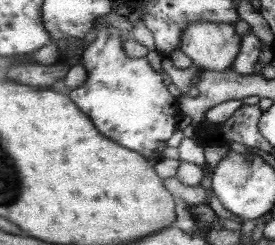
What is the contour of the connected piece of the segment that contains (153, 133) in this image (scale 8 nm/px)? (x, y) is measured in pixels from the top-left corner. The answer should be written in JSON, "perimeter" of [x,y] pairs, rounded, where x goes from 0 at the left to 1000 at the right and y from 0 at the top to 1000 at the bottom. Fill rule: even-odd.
{"perimeter":[[[367,98],[342,102],[342,122],[349,127],[345,167],[316,176],[295,220],[291,261],[313,290],[313,327],[258,367],[247,396],[291,449],[305,449],[305,465],[335,482],[335,498],[364,547],[433,584],[436,596],[462,600],[465,612],[520,629],[556,665],[582,661],[593,649],[589,612],[604,604],[604,580],[589,580],[589,571],[611,571],[625,555],[625,539],[647,522],[640,506],[662,482],[655,445],[640,441],[644,400],[633,400],[604,367],[604,351],[589,343],[589,318],[538,269],[538,253],[524,237],[480,241],[455,220],[447,188],[436,188],[436,163],[429,163],[436,122]]]}

